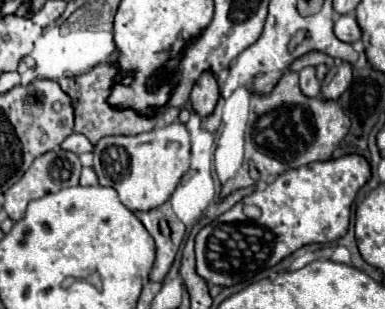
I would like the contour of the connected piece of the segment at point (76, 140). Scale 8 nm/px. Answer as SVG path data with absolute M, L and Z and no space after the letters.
M71 134L61 142L61 148L69 150L69 152L75 152L75 154L83 154L83 152L91 152L93 144L83 134Z

